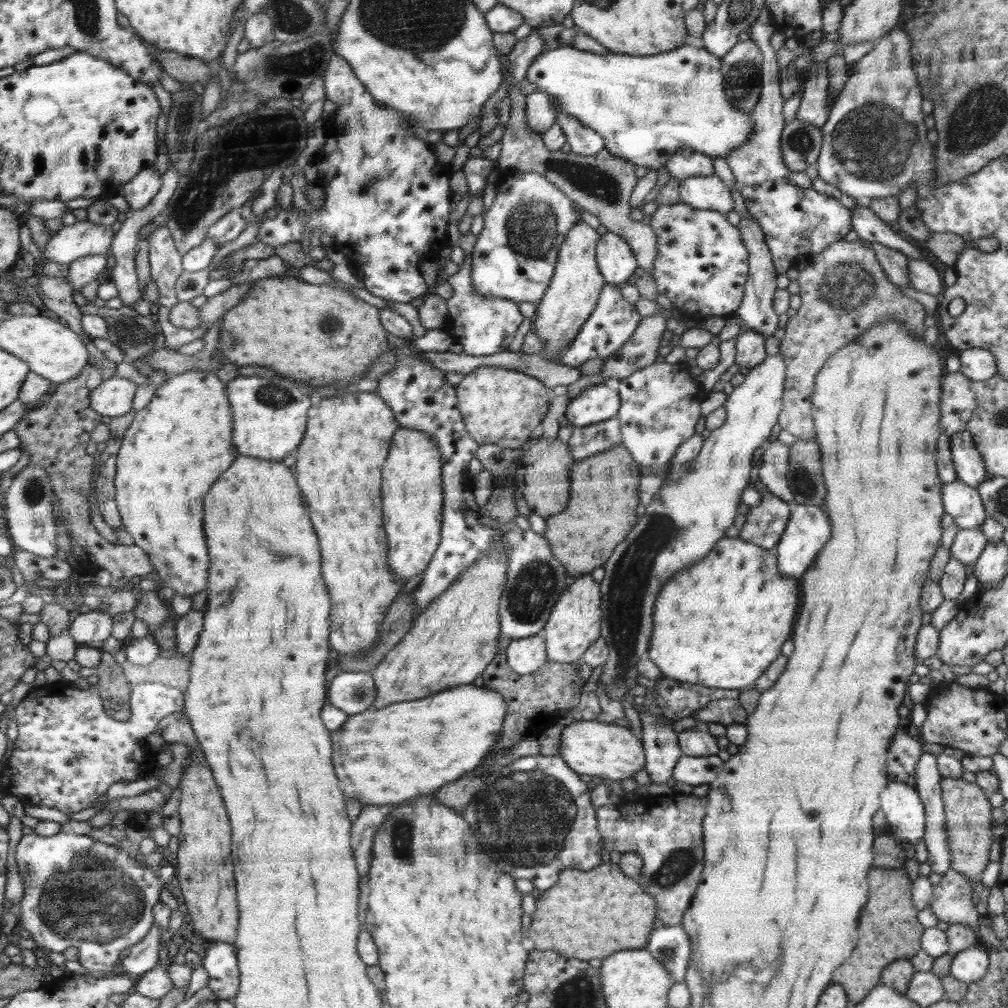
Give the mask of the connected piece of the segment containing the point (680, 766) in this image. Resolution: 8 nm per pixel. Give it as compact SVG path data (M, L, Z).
M716 756L678 758L673 771L674 781L690 784L692 787L714 781L722 771L723 761Z

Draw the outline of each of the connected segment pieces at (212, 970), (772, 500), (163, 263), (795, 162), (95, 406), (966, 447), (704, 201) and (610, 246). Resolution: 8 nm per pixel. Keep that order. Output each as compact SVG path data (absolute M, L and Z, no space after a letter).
M219 940L206 943L202 964L208 971L207 987L218 1000L232 1001L239 991L239 968L235 946Z
M760 479L754 482L753 488L760 492L761 503L750 507L739 538L765 549L774 549L782 540L789 524L788 518L791 518L788 504Z
M159 225L148 237L149 266L152 281L158 290L158 306L172 308L176 306L176 280L183 274L183 256L176 250L171 230L166 225Z
M793 119L786 122L781 134L784 164L794 172L802 172L815 164L823 146L823 132L811 122Z
M113 376L91 394L91 410L110 417L126 415L134 406L136 390L131 379Z
M963 430L951 434L950 448L957 480L965 482L968 486L977 487L987 479L985 462L975 447L972 433Z
M715 174L685 178L680 183L679 195L681 202L690 207L733 214L733 200L727 183Z
M608 231L599 238L598 262L607 285L626 283L636 266L635 252L620 234Z

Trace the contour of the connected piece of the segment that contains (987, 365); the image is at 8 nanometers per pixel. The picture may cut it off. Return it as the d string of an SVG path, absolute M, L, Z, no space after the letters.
M970 348L958 353L959 372L970 380L984 381L997 374L995 356L983 348Z

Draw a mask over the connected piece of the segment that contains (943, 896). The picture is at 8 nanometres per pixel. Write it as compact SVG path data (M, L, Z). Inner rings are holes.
M949 869L942 875L941 882L933 888L933 898L929 909L938 917L938 920L942 920L942 922L948 922L950 925L967 924L978 932L982 911L980 910L980 905L975 905L971 899L974 887L976 886L970 884L970 881L968 881L964 875Z

